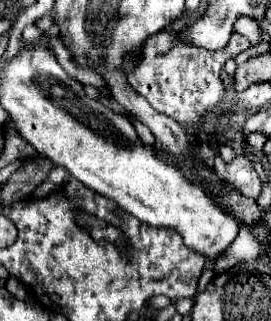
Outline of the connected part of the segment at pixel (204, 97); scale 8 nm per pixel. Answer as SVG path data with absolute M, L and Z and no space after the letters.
M163 30L145 40L141 48L141 60L127 70L127 80L157 112L163 112L177 122L199 124L199 118L207 114L211 106L219 106L225 94L225 84L221 80L221 68L229 58L235 58L241 50L251 44L241 34L233 34L227 48L205 50L187 46L179 40L179 32Z

